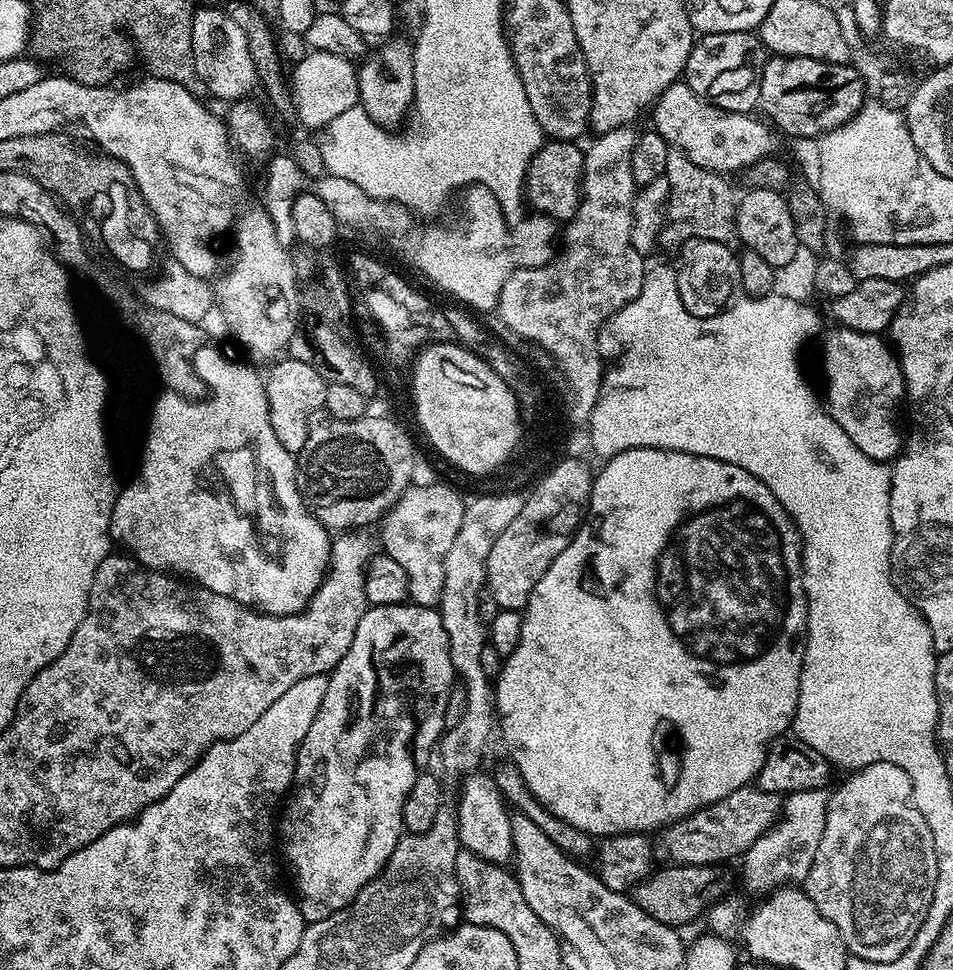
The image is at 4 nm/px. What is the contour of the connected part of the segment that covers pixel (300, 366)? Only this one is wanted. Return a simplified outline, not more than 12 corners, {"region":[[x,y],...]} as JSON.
{"region":[[280,358],[263,377],[274,438],[298,453],[325,379]]}

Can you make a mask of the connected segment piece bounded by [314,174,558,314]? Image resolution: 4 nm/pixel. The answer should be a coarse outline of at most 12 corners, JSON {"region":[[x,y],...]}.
{"region":[[327,174],[337,225],[381,236],[476,314],[519,268],[549,264],[557,221],[508,232],[480,184],[456,220],[427,228],[395,200]]}

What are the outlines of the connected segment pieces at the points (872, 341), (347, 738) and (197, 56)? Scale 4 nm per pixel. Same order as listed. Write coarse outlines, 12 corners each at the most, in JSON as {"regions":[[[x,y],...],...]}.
{"regions":[[[833,327],[826,408],[866,454],[900,455],[906,396],[891,347]],[[372,606],[278,824],[308,924],[388,865],[455,680],[436,608]],[[223,8],[192,13],[195,79],[223,102],[251,97],[246,36]]]}

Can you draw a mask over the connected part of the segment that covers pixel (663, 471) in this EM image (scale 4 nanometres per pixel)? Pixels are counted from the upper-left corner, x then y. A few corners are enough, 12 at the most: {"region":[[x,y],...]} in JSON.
{"region":[[631,448],[494,680],[593,838],[755,781],[796,716],[796,523]]}

